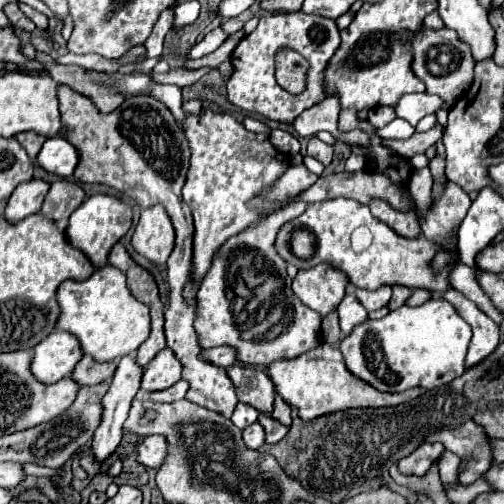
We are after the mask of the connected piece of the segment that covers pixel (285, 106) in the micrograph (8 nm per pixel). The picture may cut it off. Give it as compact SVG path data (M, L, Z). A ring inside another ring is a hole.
M303 11L263 15L259 19L257 29L253 33L249 33L247 37L243 37L231 55L233 75L227 81L229 101L243 107L245 111L261 113L267 119L293 123L293 119L301 111L323 101L323 95L325 95L323 93L323 71L325 71L331 55L337 51L339 43L341 43L339 29L337 29L335 21L331 21L327 17L307 15ZM279 49L297 49L297 53L301 53L309 61L307 87L299 95L291 95L275 81L275 55L279 53Z

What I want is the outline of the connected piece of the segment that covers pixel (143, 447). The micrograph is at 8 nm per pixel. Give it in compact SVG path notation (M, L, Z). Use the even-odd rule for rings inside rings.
M149 435L145 437L145 441L137 447L137 459L139 463L143 463L145 467L153 467L159 469L165 463L165 455L167 455L167 439L163 439L163 435Z

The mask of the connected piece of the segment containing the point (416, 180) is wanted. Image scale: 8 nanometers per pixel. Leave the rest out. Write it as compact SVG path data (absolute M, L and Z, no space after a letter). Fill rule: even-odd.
M429 167L413 171L409 181L409 192L418 210L424 214L432 203L433 177Z

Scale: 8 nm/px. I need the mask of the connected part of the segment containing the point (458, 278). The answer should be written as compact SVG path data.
M455 263L449 271L449 283L463 291L463 295L467 295L467 299L471 299L485 315L489 315L495 323L501 323L503 315L491 305L491 301L487 299L487 295L483 295L483 291L479 289L477 281L475 281L475 271L463 263Z

